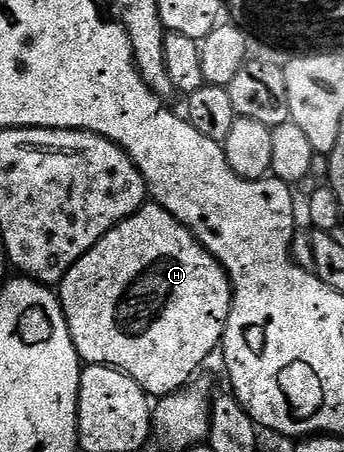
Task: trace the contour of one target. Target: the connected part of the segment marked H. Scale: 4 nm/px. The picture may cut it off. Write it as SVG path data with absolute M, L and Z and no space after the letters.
M153 202L143 204L140 210L136 210L128 218L124 218L124 222L120 222L112 230L108 230L108 234L104 234L104 238L100 238L100 242L96 242L96 246L92 246L92 250L85 252L66 271L62 283L57 285L56 291L64 310L64 318L68 322L68 330L72 334L72 346L76 346L79 361L83 365L99 364L120 370L128 378L132 378L132 382L140 385L146 391L147 396L151 398L161 398L171 396L173 392L181 392L197 377L194 375L197 374L198 367L213 352L215 355L219 351L234 293L230 289L230 279L222 268L221 262L176 217L168 214L168 210L164 210Z

